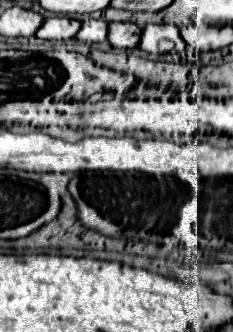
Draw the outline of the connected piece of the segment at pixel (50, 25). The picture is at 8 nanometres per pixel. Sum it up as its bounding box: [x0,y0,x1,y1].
[36,16,80,40]

